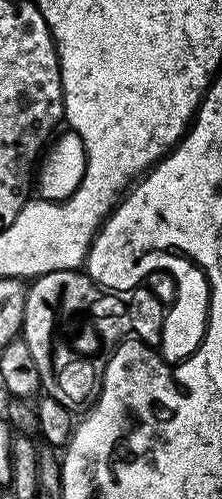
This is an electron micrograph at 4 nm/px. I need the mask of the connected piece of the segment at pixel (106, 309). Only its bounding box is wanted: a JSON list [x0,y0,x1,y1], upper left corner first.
[20,270,126,410]

